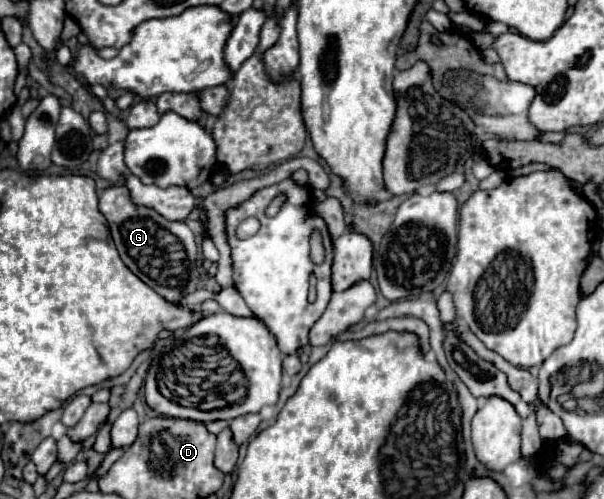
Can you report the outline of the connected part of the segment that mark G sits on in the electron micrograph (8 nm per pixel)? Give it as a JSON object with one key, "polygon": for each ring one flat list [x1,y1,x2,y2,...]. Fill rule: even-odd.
{"polygon":[[110,186,102,192,100,212,104,214,118,254,128,270,132,270,144,284,158,292,168,302,194,292,200,284,200,270,196,268,196,242,194,234,184,222,172,222,156,210,136,206,130,200,126,186]]}

